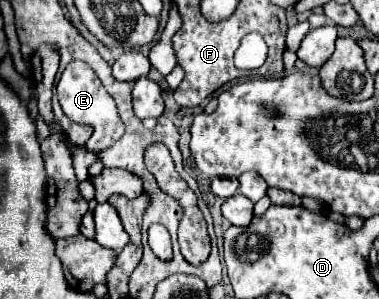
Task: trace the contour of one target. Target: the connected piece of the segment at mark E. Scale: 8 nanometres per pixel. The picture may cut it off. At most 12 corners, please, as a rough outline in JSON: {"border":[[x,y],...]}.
{"border":[[71,61],[57,95],[71,121],[93,127],[89,151],[125,133],[115,101],[87,63]]}

